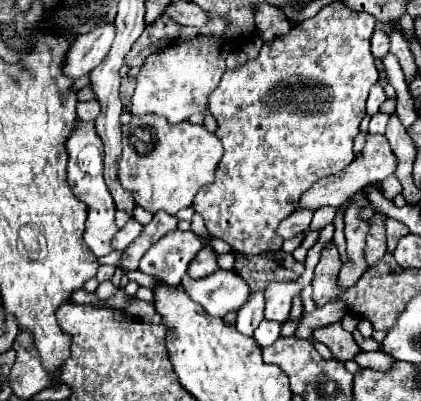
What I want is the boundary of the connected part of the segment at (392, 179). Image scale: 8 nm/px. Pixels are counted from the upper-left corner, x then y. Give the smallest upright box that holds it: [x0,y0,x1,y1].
[381,174,402,201]

